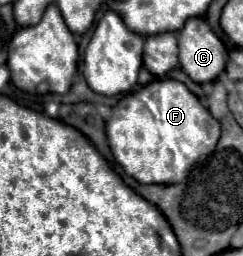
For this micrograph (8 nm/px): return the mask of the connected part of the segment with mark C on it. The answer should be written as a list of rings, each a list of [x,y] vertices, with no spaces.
[[[190,18],[177,32],[179,64],[198,84],[212,82],[226,66],[226,48],[204,18]]]

